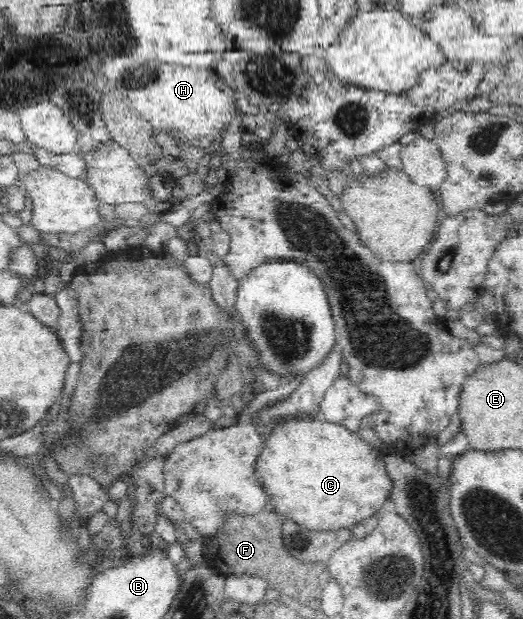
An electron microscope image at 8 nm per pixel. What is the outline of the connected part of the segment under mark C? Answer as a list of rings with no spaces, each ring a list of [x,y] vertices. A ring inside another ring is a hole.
[[[318,415],[308,416],[302,420],[292,420],[289,418],[288,420],[278,422],[278,426],[272,429],[270,437],[265,439],[260,455],[258,455],[256,463],[254,463],[254,473],[256,474],[256,479],[260,481],[264,491],[268,494],[267,501],[270,501],[280,515],[290,521],[295,521],[302,528],[332,531],[344,529],[344,527],[353,527],[356,523],[369,519],[390,506],[389,494],[391,493],[393,480],[388,476],[386,466],[384,466],[384,462],[379,458],[380,454],[368,441],[362,440],[359,433],[344,428],[344,425],[322,420]]]

